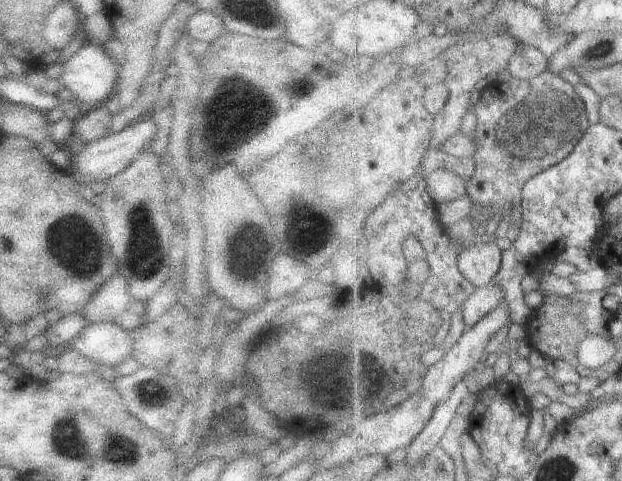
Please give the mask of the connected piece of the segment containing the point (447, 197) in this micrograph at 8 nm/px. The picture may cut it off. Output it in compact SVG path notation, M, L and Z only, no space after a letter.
M440 169L429 175L429 191L439 205L451 203L468 194L468 180L454 171Z

